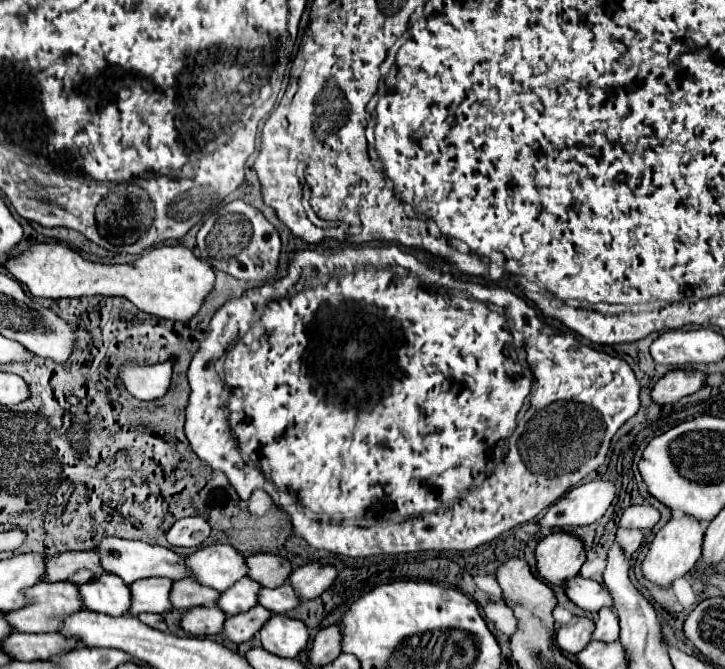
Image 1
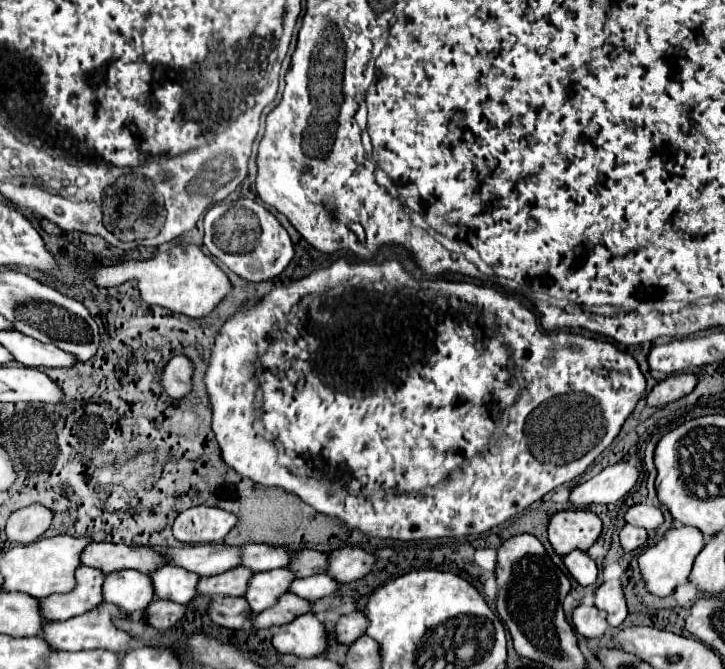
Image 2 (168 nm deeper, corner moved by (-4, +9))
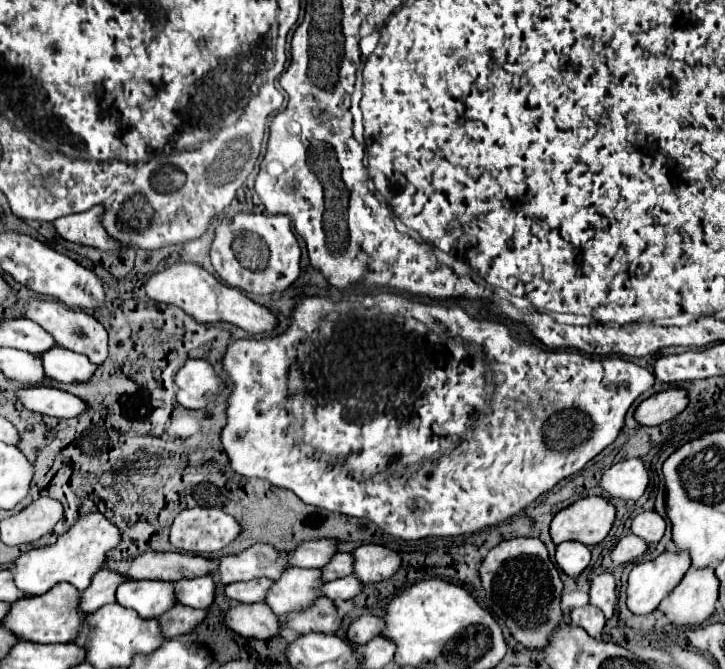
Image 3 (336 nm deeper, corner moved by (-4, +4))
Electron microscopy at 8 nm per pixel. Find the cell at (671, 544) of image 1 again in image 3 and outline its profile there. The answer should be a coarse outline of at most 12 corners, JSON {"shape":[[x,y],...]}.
{"shape":[[666,551],[628,575],[626,605],[652,613],[682,581],[688,553]]}

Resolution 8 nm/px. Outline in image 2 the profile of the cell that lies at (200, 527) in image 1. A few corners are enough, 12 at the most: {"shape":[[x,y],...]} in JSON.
{"shape":[[196,506],[178,514],[174,538],[218,542],[236,524],[220,508]]}

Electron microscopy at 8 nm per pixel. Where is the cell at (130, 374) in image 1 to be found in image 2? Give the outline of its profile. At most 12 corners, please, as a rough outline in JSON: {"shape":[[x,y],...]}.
{"shape":[[174,356],[158,372],[172,398],[190,392],[192,362]]}

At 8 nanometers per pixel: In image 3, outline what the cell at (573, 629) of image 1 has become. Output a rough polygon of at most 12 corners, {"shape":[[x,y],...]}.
{"shape":[[584,605],[572,611],[572,623],[590,637],[602,635],[606,617]]}

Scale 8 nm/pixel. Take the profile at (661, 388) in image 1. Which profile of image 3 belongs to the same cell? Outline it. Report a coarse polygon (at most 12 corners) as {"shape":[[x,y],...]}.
{"shape":[[668,389],[644,399],[634,419],[662,425],[688,405],[684,389]]}

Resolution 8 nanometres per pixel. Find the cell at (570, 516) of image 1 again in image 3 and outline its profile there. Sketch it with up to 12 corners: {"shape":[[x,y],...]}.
{"shape":[[642,459],[604,471],[608,497],[640,499],[648,487]]}

